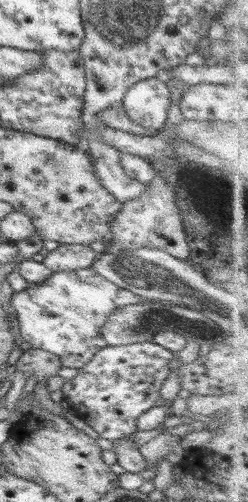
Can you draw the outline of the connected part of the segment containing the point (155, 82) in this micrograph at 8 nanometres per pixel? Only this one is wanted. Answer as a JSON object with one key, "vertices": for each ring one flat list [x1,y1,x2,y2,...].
{"vertices":[[155,77,134,83,120,102,125,114,134,123,148,133,155,133,164,126,172,100,164,79]]}

